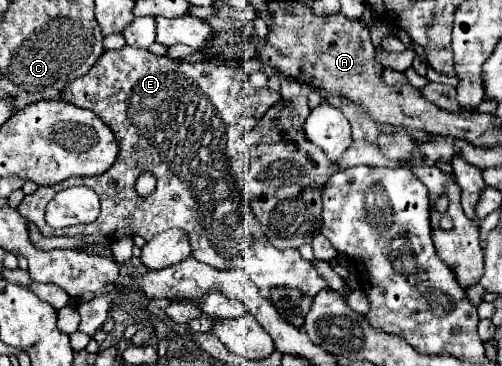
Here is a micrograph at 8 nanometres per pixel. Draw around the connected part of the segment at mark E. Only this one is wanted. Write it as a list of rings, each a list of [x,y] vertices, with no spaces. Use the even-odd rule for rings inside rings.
[[[123,47],[121,51],[105,51],[99,61],[91,67],[87,77],[71,81],[67,89],[63,89],[63,101],[73,103],[77,107],[95,111],[97,117],[113,129],[119,141],[119,157],[115,167],[111,167],[103,177],[71,177],[57,185],[39,187],[37,193],[25,195],[17,211],[35,227],[43,237],[53,235],[101,235],[113,241],[123,237],[141,235],[149,241],[153,235],[177,227],[183,229],[191,243],[191,257],[211,265],[215,269],[243,269],[251,281],[259,289],[273,289],[273,287],[289,287],[297,289],[305,295],[315,297],[319,291],[329,289],[327,281],[317,273],[311,261],[305,261],[297,249],[275,249],[263,237],[259,229],[259,219],[251,213],[249,201],[243,197],[243,173],[247,163],[241,161],[241,153],[245,147],[245,133],[249,133],[259,119],[273,107],[279,99],[279,91],[271,89],[255,89],[247,77],[243,67],[227,67],[227,65],[213,65],[213,63],[185,63],[167,57],[157,57],[147,49],[137,47]],[[141,173],[153,173],[157,185],[151,195],[141,197],[135,191],[135,181]],[[83,185],[93,189],[101,201],[101,213],[93,223],[67,227],[67,229],[53,229],[45,223],[45,207],[55,197],[55,193]]]

